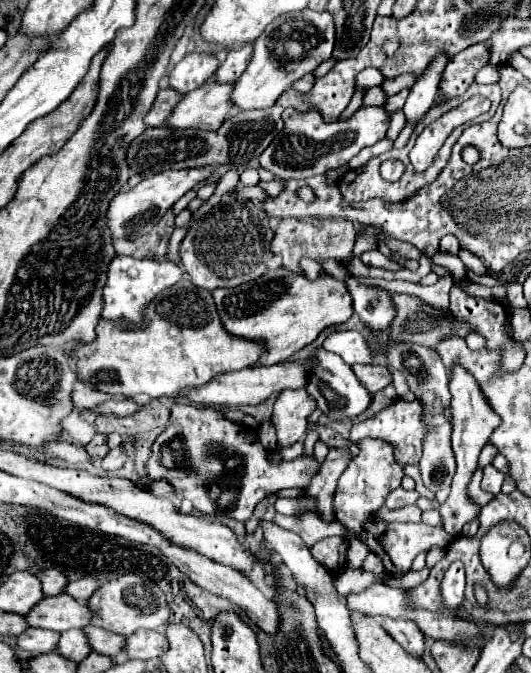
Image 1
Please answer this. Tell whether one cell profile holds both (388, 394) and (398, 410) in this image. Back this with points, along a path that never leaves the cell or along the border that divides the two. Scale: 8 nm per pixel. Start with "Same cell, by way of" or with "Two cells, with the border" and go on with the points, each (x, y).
Two cells, with the border (353, 424), (364, 423), (369, 419), (374, 419), (381, 411), (387, 409), (393, 401), (399, 399)

